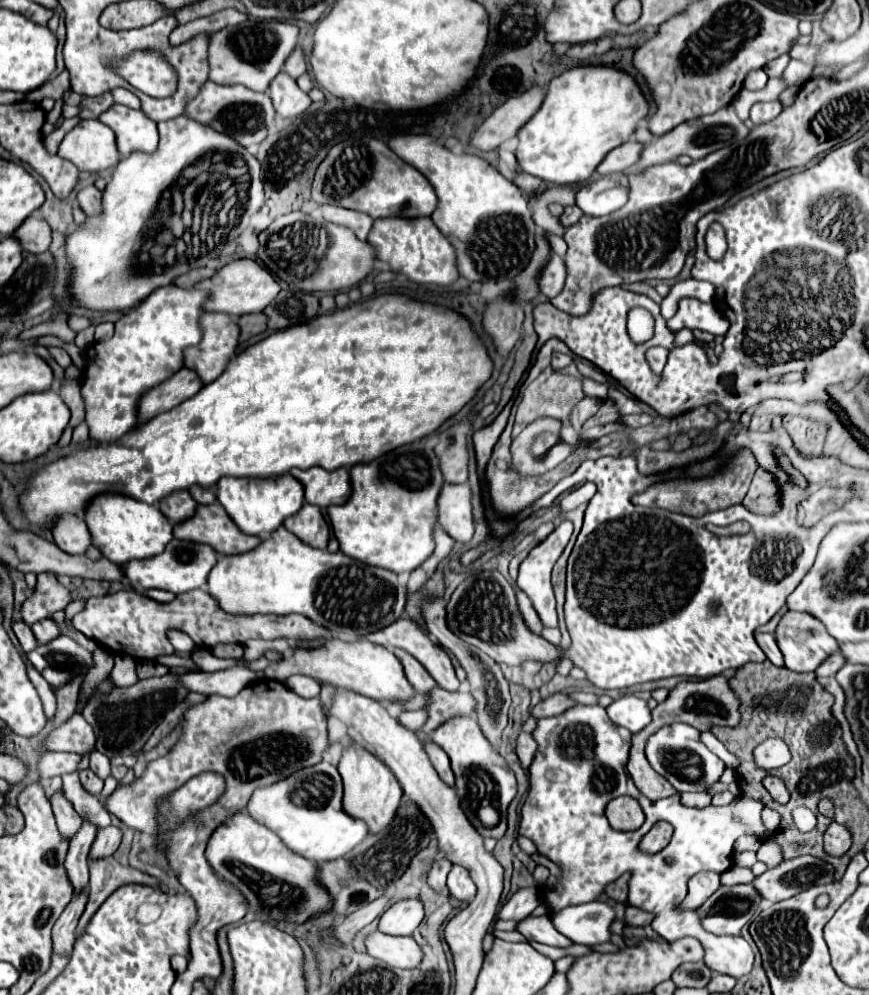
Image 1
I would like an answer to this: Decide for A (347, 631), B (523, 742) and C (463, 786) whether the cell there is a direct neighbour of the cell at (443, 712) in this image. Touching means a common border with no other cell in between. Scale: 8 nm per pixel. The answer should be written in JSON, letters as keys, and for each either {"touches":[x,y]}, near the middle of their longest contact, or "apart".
{"A":"apart","B":"apart","C":{"touches":[449,718]}}

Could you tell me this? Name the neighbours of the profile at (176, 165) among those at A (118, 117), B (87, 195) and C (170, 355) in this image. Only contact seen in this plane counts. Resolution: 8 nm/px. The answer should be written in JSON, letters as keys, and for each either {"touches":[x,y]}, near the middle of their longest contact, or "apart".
{"A":{"touches":[146,152]},"B":{"touches":[102,207]},"C":{"touches":[148,295]}}

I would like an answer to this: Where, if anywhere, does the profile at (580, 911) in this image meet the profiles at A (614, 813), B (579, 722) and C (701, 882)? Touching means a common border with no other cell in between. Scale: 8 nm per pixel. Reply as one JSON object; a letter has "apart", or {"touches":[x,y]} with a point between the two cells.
{"A":"apart","B":{"touches":[573,905]},"C":"apart"}

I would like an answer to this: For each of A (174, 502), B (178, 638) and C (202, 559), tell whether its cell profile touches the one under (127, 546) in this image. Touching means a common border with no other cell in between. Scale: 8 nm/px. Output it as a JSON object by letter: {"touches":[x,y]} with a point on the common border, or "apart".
{"A":{"touches":[164,515]},"B":"apart","C":{"touches":[147,557]}}

